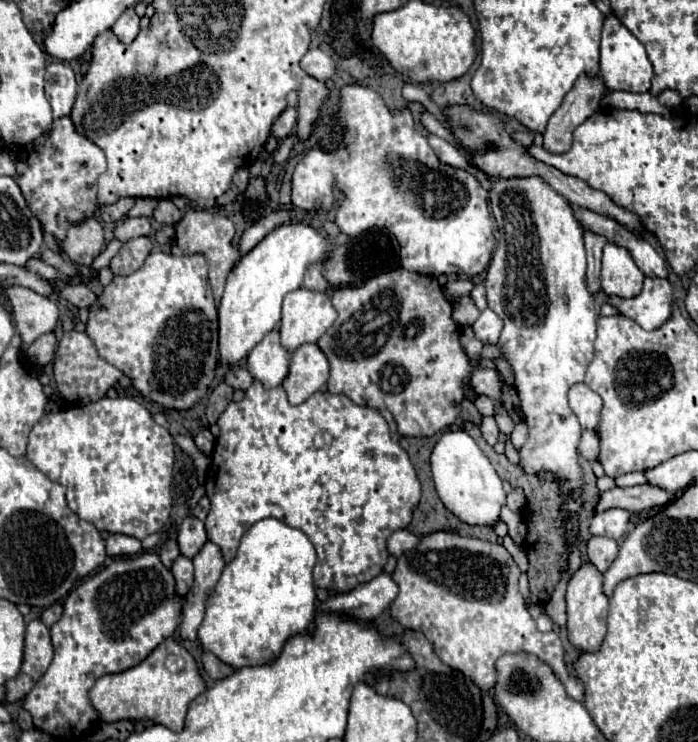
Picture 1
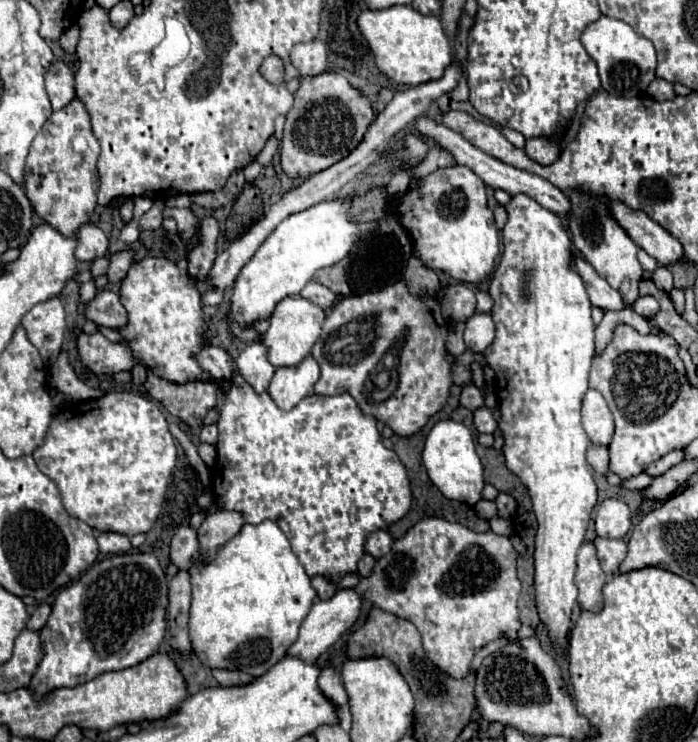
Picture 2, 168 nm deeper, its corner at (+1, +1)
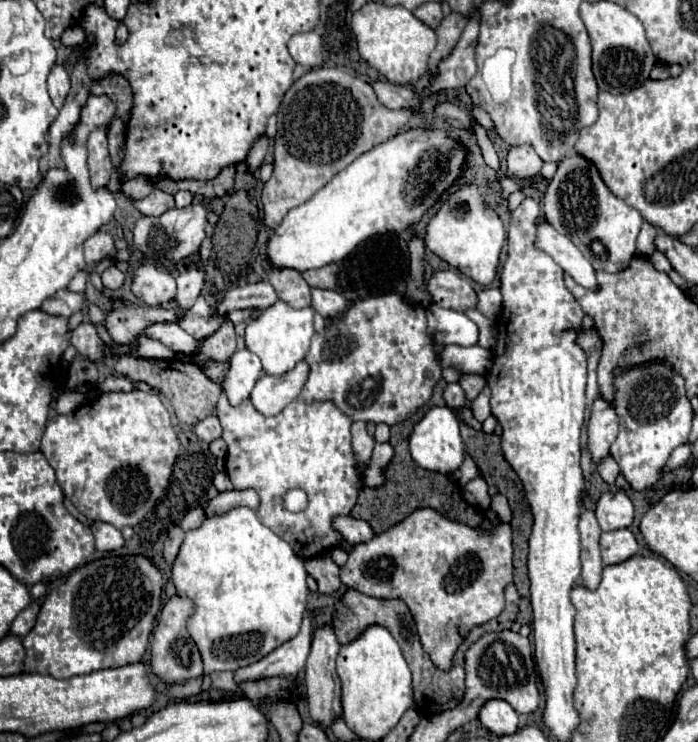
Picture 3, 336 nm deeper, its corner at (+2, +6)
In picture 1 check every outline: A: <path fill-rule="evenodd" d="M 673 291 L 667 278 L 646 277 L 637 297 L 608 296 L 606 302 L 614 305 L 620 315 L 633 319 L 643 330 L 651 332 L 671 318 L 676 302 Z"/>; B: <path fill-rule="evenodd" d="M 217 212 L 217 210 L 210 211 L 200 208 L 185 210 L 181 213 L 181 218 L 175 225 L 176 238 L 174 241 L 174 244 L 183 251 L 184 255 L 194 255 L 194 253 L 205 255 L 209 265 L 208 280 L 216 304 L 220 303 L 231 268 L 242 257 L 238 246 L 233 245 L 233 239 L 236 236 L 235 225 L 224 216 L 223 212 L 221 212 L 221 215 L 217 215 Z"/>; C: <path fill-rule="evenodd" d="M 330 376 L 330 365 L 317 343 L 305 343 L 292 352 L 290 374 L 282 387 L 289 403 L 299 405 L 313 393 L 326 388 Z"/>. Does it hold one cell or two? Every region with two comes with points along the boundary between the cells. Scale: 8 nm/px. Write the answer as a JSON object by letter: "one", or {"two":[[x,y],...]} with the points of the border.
{"A":"one","B":"one","C":"one"}

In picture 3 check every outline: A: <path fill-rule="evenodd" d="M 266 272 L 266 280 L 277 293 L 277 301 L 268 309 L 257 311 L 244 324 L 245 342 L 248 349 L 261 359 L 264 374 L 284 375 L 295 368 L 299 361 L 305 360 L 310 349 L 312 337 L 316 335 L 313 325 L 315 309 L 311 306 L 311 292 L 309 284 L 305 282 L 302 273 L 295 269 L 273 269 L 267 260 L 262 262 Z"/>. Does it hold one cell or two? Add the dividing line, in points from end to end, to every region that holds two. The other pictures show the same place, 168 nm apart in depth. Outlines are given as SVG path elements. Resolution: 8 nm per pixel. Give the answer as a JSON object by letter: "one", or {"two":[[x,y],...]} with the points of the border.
{"A":{"two":[[278,298],[297,308],[310,304]]}}

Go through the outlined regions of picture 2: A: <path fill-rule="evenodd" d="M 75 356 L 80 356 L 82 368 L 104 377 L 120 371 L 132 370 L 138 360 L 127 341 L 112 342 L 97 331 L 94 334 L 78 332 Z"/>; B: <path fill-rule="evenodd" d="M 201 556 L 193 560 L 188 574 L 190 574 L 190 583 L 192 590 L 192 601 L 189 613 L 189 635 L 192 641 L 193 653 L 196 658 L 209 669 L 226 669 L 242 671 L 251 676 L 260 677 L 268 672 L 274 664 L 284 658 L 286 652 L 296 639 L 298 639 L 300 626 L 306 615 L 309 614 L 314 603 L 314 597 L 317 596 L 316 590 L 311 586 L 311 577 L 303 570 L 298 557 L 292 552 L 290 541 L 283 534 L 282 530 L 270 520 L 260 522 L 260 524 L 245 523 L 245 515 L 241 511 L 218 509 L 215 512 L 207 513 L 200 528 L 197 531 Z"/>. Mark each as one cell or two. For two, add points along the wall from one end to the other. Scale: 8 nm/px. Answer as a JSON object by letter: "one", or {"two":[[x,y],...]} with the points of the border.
{"A":"one","B":{"two":[[245,523],[233,536],[215,550],[210,559],[206,560],[201,556]]}}

